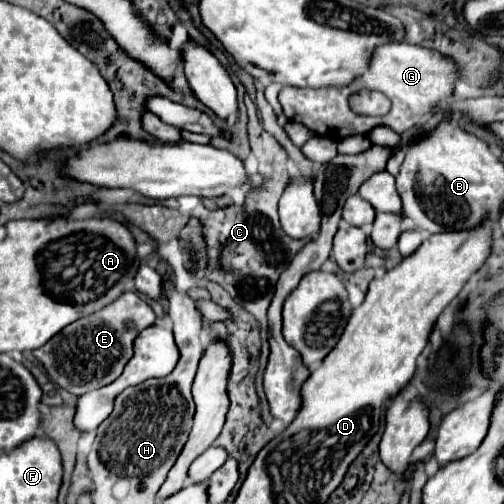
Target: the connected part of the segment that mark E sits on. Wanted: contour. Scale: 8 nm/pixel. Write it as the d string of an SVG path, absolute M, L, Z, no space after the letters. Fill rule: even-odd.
M125 292L103 310L79 318L63 328L45 346L33 350L33 356L45 366L49 378L57 386L75 396L81 396L89 390L111 384L133 356L133 340L137 334L155 322L157 316L151 306L143 302L135 292Z

